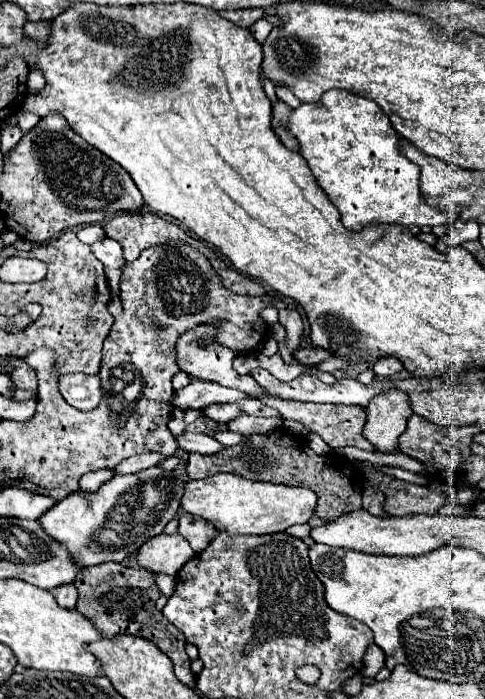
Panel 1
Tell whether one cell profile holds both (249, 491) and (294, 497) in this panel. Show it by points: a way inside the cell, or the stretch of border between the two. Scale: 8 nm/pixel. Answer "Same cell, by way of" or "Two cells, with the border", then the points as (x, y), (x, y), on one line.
Same cell, by way of (262, 493)

